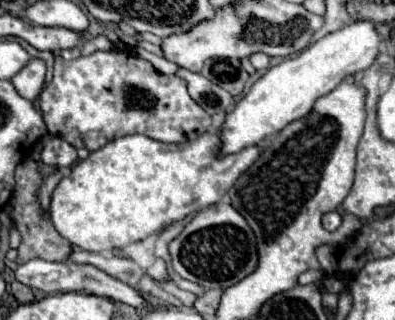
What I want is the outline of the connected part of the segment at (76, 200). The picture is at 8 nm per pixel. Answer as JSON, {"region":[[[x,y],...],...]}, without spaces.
{"region":[[[215,130],[215,132],[205,132],[203,136],[199,136],[197,140],[191,140],[191,142],[181,142],[179,146],[177,144],[165,144],[165,142],[159,142],[159,140],[153,140],[153,138],[147,138],[143,134],[133,134],[133,136],[123,136],[123,138],[115,138],[111,142],[107,142],[103,148],[95,150],[89,154],[87,160],[81,160],[77,162],[73,168],[71,168],[71,174],[65,176],[57,188],[53,190],[51,194],[51,206],[49,206],[49,214],[51,214],[51,220],[53,220],[53,226],[55,230],[65,238],[69,240],[73,246],[81,248],[81,250],[87,250],[87,252],[105,252],[105,250],[117,250],[117,248],[123,248],[127,244],[133,244],[133,242],[139,242],[139,240],[145,240],[147,236],[159,232],[161,228],[173,224],[173,222],[179,222],[183,220],[187,214],[191,212],[199,212],[215,202],[219,202],[227,190],[235,184],[235,178],[239,178],[239,174],[243,174],[243,170],[247,170],[257,158],[259,154],[263,152],[261,146],[249,146],[247,150],[241,150],[237,154],[225,154],[225,156],[219,156],[221,152],[221,130]]]}

